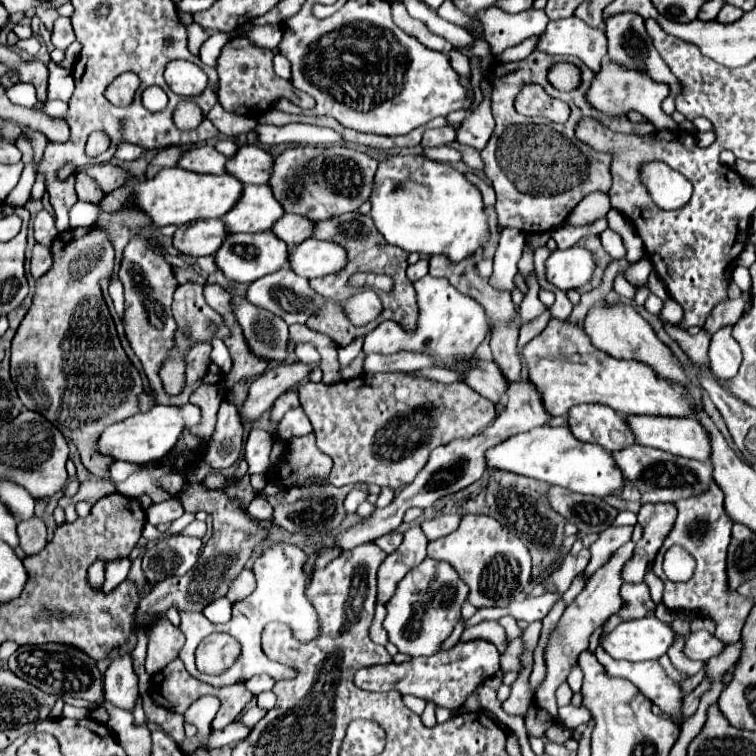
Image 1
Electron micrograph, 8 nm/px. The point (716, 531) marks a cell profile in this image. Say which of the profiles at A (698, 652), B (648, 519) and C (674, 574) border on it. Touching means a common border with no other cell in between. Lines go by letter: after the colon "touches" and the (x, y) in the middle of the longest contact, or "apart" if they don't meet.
A: touches (720, 639)
B: touches (667, 535)
C: touches (689, 554)

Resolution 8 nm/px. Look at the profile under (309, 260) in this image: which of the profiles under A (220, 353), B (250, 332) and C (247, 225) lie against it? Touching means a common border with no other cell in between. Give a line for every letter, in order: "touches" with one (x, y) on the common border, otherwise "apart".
A: apart
B: apart
C: apart

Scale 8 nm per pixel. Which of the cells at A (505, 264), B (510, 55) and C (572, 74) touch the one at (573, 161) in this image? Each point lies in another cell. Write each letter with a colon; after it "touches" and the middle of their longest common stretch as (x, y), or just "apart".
A: touches (516, 229)
B: touches (516, 61)
C: touches (559, 89)

